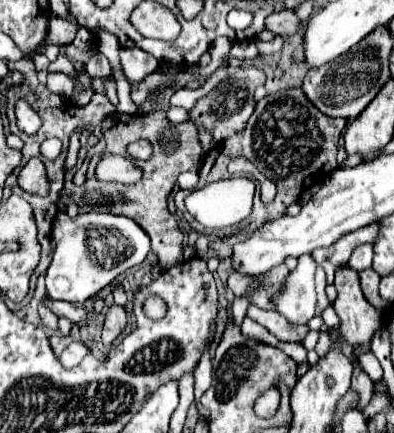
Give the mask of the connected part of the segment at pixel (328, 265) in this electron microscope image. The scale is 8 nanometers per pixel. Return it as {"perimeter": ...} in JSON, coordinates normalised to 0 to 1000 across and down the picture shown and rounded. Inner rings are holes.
{"perimeter":[[[931,520],[926,529],[906,529],[865,552],[855,552],[845,566],[835,570],[815,570],[805,580],[794,580],[794,598],[805,603],[805,612],[815,612],[830,630],[830,654],[840,658],[845,654],[845,640],[850,640],[850,626],[855,617],[876,612],[896,584],[896,575],[906,566],[921,566],[921,561],[942,561],[947,547],[957,543],[957,520]]]}

